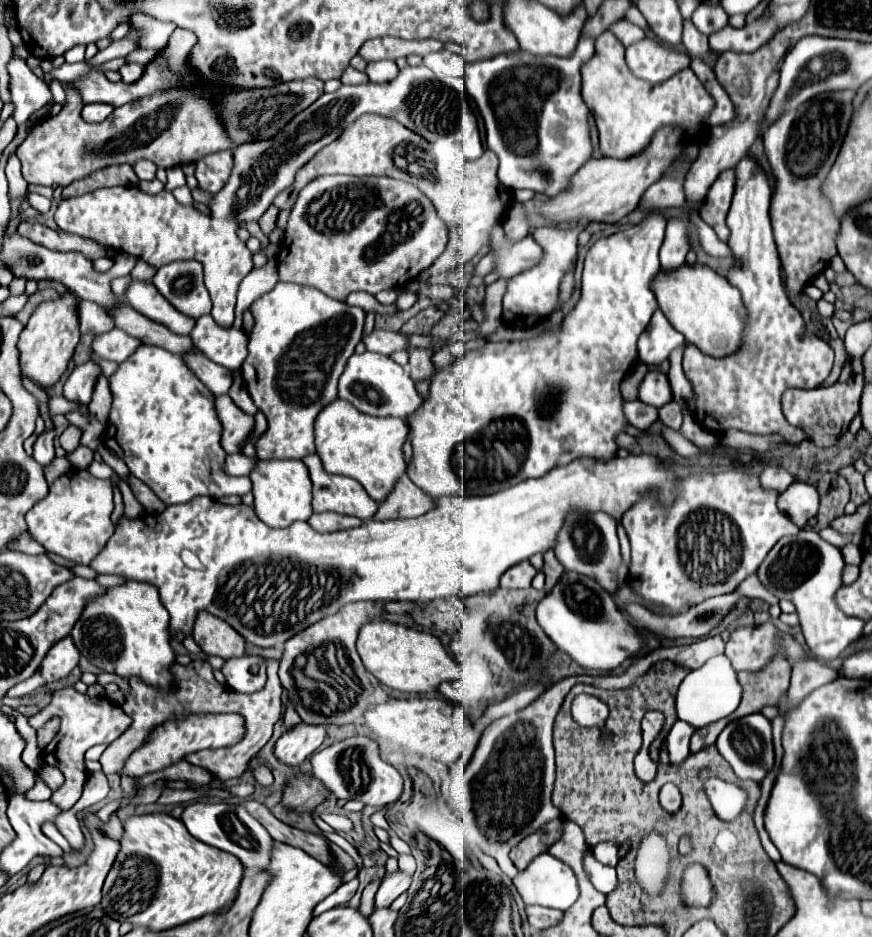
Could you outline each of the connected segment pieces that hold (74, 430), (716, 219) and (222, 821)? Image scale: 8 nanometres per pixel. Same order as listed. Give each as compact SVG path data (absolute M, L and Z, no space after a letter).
M70 425L70 427L60 435L60 445L62 445L62 449L64 449L66 453L74 451L74 449L78 447L78 443L80 443L80 437L82 437L82 429L76 427L76 425Z
M726 169L714 181L700 209L700 217L716 231L720 241L728 241L730 235L730 229L726 225L726 215L730 209L732 193L734 193L734 169Z
M190 803L182 811L182 823L190 831L190 835L206 845L218 847L226 853L236 855L244 869L264 869L268 863L270 847L272 847L272 837L268 831L252 819L246 809L236 807L236 805L210 805L210 803Z

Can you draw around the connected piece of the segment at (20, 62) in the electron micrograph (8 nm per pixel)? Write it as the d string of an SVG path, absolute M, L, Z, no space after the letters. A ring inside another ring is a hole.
M16 55L6 65L10 73L10 97L14 103L14 121L18 125L24 125L34 111L38 111L42 105L46 105L52 99L52 93L48 91L46 83L38 79L28 63Z

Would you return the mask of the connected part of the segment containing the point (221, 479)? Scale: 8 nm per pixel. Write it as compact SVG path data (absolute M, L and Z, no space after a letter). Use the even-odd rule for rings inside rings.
M140 345L110 377L110 391L114 403L106 445L166 505L188 503L202 495L212 499L246 495L252 489L250 477L230 477L224 471L226 451L220 445L222 423L214 405L216 397L188 369L182 355L166 353L166 349L154 345Z

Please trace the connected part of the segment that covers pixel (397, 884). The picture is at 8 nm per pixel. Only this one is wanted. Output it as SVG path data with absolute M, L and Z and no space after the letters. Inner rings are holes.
M400 869L394 873L388 873L382 879L380 889L376 893L376 909L388 907L400 893L404 893L410 887L410 881L412 881L412 875L400 871Z

